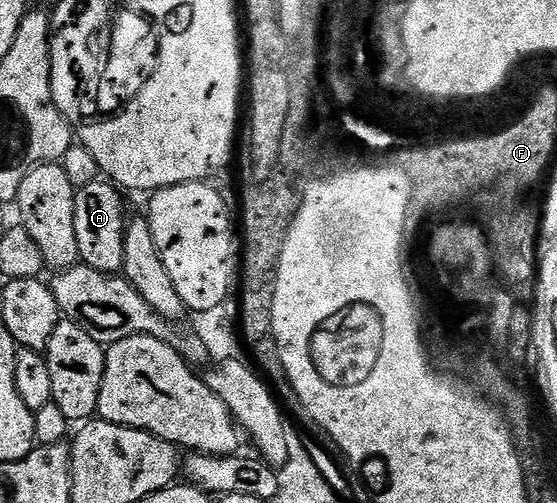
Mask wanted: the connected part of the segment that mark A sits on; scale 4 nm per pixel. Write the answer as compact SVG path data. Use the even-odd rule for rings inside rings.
M100 179L91 182L91 186L83 186L75 192L75 242L80 263L88 268L94 268L100 272L117 274L123 266L123 238L125 237L125 204L121 201L122 193L112 183L102 182Z

